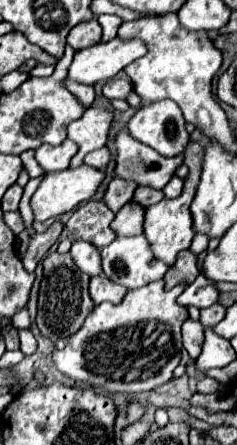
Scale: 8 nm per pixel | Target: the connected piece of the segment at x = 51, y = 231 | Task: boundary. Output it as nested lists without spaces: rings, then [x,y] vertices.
[[[57,219],[45,233],[35,233],[35,235],[29,239],[29,247],[27,247],[27,251],[25,251],[23,259],[21,259],[27,271],[35,271],[37,263],[47,255],[49,247],[51,247],[51,245],[57,241],[57,237],[61,235],[61,229],[63,229],[63,225],[61,225],[61,221]]]

